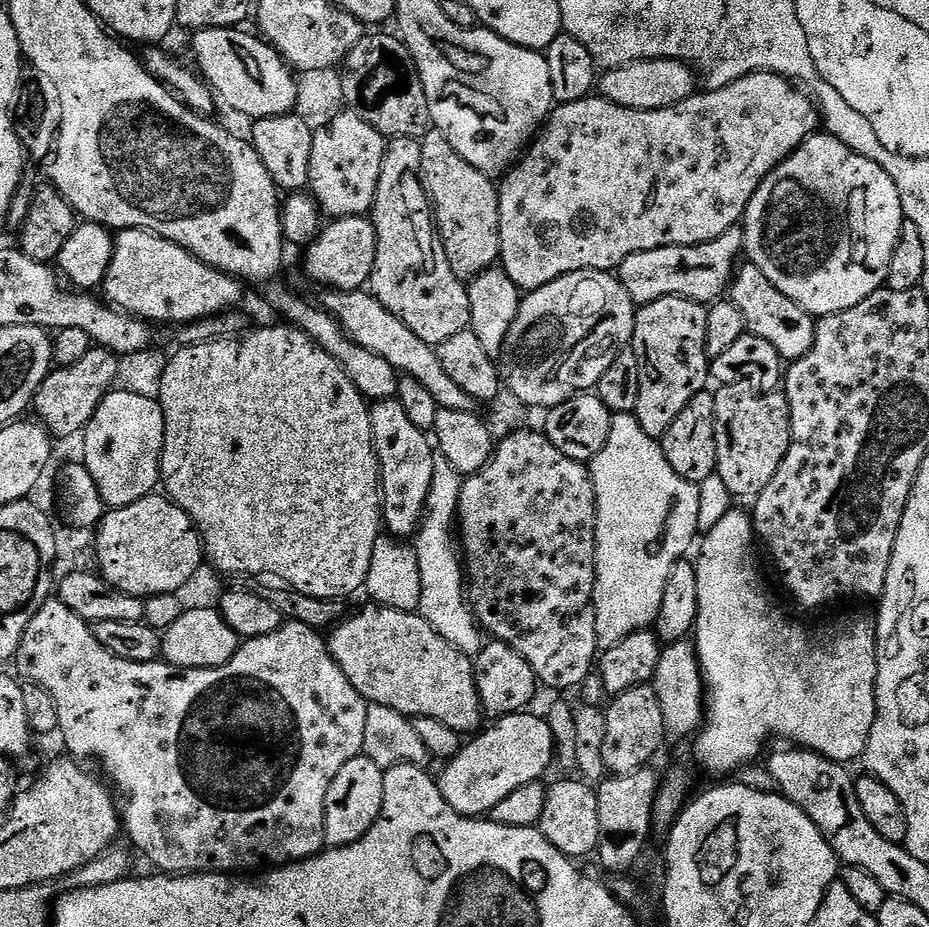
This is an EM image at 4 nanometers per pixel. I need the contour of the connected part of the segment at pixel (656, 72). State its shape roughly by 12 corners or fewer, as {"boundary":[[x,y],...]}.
{"boundary":[[639,60],[599,77],[603,99],[662,110],[694,95],[680,60]]}

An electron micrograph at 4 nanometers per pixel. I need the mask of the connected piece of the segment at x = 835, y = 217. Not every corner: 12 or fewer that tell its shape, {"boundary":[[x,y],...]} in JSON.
{"boundary":[[813,134],[758,186],[744,252],[813,318],[887,285],[898,186]]}

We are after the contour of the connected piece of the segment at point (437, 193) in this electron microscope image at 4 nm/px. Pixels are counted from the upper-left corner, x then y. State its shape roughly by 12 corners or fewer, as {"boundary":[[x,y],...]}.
{"boundary":[[435,130],[420,175],[458,279],[500,259],[500,189]]}

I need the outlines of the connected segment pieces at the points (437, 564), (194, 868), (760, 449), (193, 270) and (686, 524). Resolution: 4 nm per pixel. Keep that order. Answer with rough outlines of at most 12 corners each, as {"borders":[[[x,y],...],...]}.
{"borders":[[[434,458],[414,547],[418,615],[472,658],[486,636],[452,545],[465,477]],[[58,598],[19,675],[164,874],[325,851],[369,703],[288,620],[217,668]],[[783,391],[714,392],[716,475],[755,498],[790,450]],[[143,228],[102,292],[156,326],[235,309],[245,285]],[[617,412],[590,461],[596,642],[651,629],[697,485]]]}

